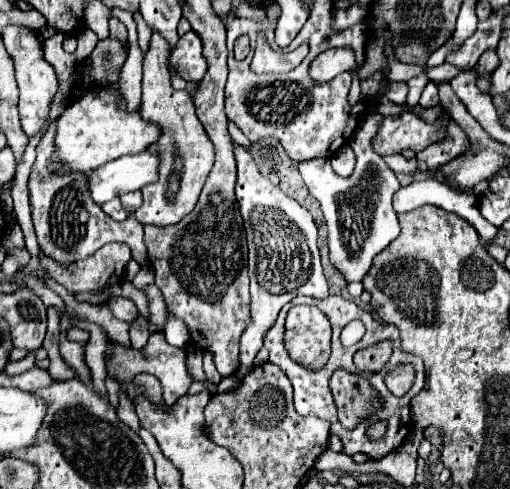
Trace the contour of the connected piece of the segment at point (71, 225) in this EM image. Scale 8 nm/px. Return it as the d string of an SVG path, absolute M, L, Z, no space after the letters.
M58 118L54 120L54 122L50 122L50 126L48 126L48 130L46 130L46 134L42 136L42 140L40 140L40 144L36 146L36 152L38 152L38 156L36 156L36 162L34 162L34 166L32 166L32 174L30 174L30 204L32 204L32 222L34 222L34 230L36 230L36 236L38 236L38 244L40 244L40 248L42 248L42 252L46 252L46 256L54 256L54 260L58 260L58 262L62 262L62 264L70 264L70 262L76 262L76 260L80 260L80 258L86 258L86 256L90 256L90 254L94 254L98 248L102 248L104 244L108 244L108 242L124 242L124 244L128 244L130 248L132 248L132 258L138 262L138 264L146 264L146 248L144 248L144 242L142 242L142 236L144 236L144 226L134 218L134 216L128 216L124 222L116 222L116 220L112 220L106 212L102 212L102 208L92 200L92 196L90 196L90 188L88 188L88 174L84 174L84 172L64 172L64 174L58 174L58 172L50 172L50 160L54 158L54 154L56 154L56 144L54 144L54 136L56 136L56 122L58 122Z

